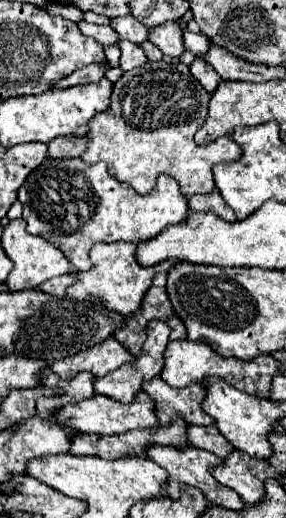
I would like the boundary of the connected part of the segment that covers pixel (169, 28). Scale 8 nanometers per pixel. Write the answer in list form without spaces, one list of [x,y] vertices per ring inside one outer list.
[[[165,22],[161,26],[151,28],[147,40],[151,44],[155,44],[163,54],[167,54],[171,58],[177,58],[177,56],[181,56],[185,52],[183,34],[181,34],[177,22]]]

